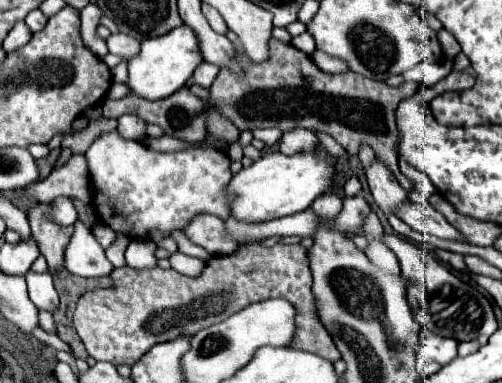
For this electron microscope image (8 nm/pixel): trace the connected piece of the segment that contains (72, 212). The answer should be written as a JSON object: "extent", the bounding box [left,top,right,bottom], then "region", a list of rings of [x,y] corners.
{"extent":[52,198,78,226],"region":[[[58,198],[52,204],[54,204],[54,208],[52,208],[54,222],[60,222],[62,226],[70,226],[70,224],[74,224],[78,220],[78,212],[72,206],[70,198]]]}

